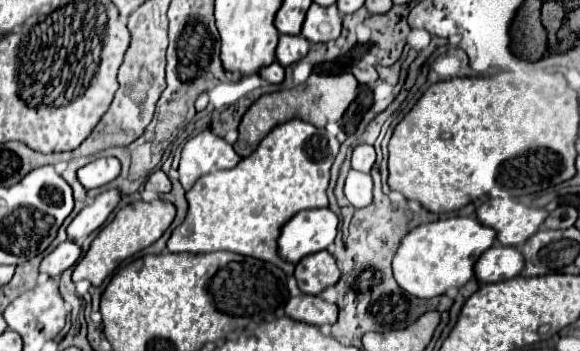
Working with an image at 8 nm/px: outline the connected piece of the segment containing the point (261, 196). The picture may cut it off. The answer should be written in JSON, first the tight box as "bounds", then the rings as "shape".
{"bounds":[166,120,340,274],"shape":[[[290,120],[276,126],[236,168],[206,174],[186,192],[190,208],[186,220],[172,232],[166,246],[168,252],[228,250],[274,262],[292,274],[294,264],[278,256],[280,230],[300,210],[328,206],[326,188],[338,148],[340,142],[336,136],[304,120]]]}

